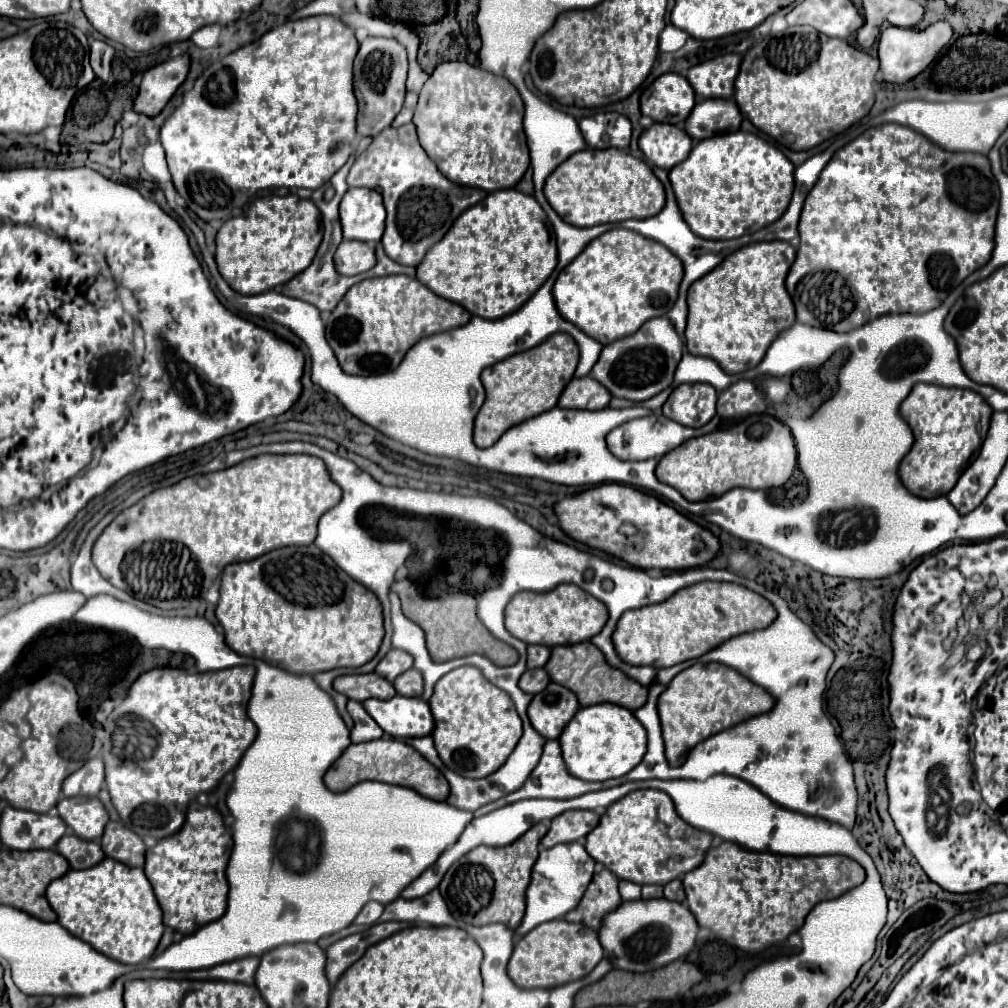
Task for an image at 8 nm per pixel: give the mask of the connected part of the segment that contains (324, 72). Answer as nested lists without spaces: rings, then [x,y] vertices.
[[[318,15],[318,17],[304,17],[296,21],[282,23],[274,27],[272,31],[264,33],[260,39],[240,47],[238,51],[226,55],[224,59],[212,63],[194,83],[190,91],[184,93],[182,103],[174,109],[174,113],[166,119],[166,123],[160,129],[160,143],[166,151],[166,161],[168,169],[174,181],[176,191],[180,197],[186,201],[186,207],[194,211],[202,221],[212,221],[212,219],[230,219],[232,211],[238,207],[244,207],[246,201],[258,191],[258,189],[268,189],[268,187],[304,187],[304,189],[318,189],[330,177],[346,163],[346,159],[352,153],[352,143],[356,139],[356,97],[352,89],[352,63],[358,51],[358,41],[354,37],[354,31],[344,25],[338,17],[332,15]]]

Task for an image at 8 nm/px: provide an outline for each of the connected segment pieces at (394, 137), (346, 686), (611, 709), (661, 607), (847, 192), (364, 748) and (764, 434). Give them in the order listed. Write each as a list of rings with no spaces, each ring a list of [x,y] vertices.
[[[412,123],[388,127],[384,133],[374,137],[370,147],[354,161],[346,183],[350,187],[380,187],[384,207],[388,211],[386,229],[382,235],[384,251],[396,263],[412,267],[416,267],[424,253],[444,237],[462,211],[486,197],[486,191],[482,189],[462,187],[448,181],[420,147],[416,127]]]
[[[366,673],[366,675],[340,675],[334,679],[334,689],[348,699],[354,701],[366,701],[370,697],[376,699],[390,699],[396,695],[396,689],[390,681],[376,673]]]
[[[614,703],[580,707],[572,721],[564,727],[558,741],[564,753],[564,763],[568,765],[568,773],[580,777],[582,781],[606,781],[622,777],[634,769],[646,753],[646,729],[632,711]]]
[[[696,583],[674,593],[664,603],[640,607],[624,613],[612,633],[618,657],[630,665],[672,667],[676,663],[696,659],[718,647],[728,637],[764,629],[776,619],[776,611],[762,595],[736,583]]]
[[[882,123],[878,127],[866,129],[860,137],[856,137],[854,141],[850,141],[848,145],[844,145],[842,149],[834,153],[832,161],[828,161],[828,165],[822,169],[814,189],[808,193],[804,201],[800,223],[798,223],[800,247],[796,253],[796,261],[792,263],[786,277],[786,289],[794,301],[796,321],[812,325],[812,327],[844,333],[886,313],[924,313],[924,311],[934,309],[936,305],[944,301],[944,297],[950,293],[952,287],[960,285],[970,273],[974,273],[976,269],[988,263],[990,253],[994,249],[994,225],[996,225],[996,215],[998,215],[998,199],[1000,199],[998,181],[990,171],[990,161],[986,155],[952,153],[946,149],[940,149],[938,145],[928,141],[922,133],[916,133],[896,123]]]
[[[390,737],[374,739],[368,743],[352,743],[324,775],[324,785],[330,791],[346,791],[362,781],[382,781],[400,787],[410,787],[416,793],[436,801],[444,801],[448,797],[448,781],[444,779],[444,775],[432,763],[428,763],[416,749],[412,749],[400,739]]]
[[[762,413],[762,415],[750,415],[742,419],[742,423],[730,429],[718,429],[708,435],[684,441],[684,445],[678,445],[672,453],[666,453],[660,459],[660,463],[656,465],[656,477],[658,481],[672,485],[688,501],[704,501],[704,499],[720,497],[722,493],[734,487],[748,487],[748,489],[780,487],[790,479],[794,469],[796,469],[796,447],[790,429],[784,423],[780,423],[776,417]]]

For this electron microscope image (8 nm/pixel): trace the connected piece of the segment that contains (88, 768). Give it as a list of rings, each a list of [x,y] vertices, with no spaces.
[[[100,757],[86,761],[84,767],[68,775],[62,783],[64,797],[96,797],[104,783],[104,763]]]

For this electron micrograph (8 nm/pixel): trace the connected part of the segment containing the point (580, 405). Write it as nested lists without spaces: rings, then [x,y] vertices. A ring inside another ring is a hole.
[[[590,375],[572,379],[564,393],[558,399],[558,407],[566,409],[604,409],[610,401],[608,389],[604,389],[596,379]]]

